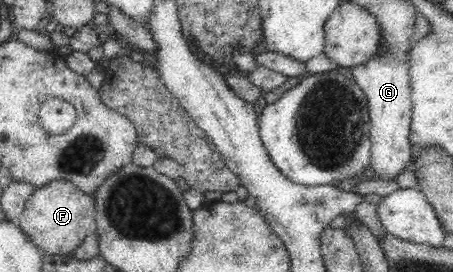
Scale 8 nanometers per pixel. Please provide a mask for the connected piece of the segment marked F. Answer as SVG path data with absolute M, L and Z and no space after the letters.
M54 180L42 187L35 188L28 197L24 211L19 215L17 224L42 253L68 256L86 239L89 232L95 231L95 201L92 195L80 191L72 182Z

